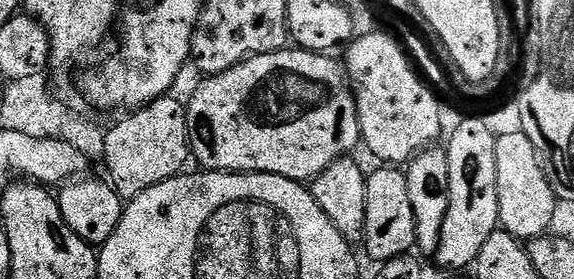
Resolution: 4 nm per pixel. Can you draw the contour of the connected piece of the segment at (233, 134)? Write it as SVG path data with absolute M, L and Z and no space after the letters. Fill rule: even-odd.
M285 49L271 51L265 55L253 55L231 67L229 71L223 71L217 75L209 75L203 80L204 84L192 95L192 100L187 100L188 112L188 146L190 154L198 161L201 168L210 171L227 171L229 173L263 173L265 175L277 175L294 180L295 183L307 184L316 179L334 161L343 159L353 154L352 150L361 146L360 126L358 125L358 109L356 99L350 90L350 84L346 78L346 72L339 62L332 60L328 53L314 51L301 51L299 49Z

